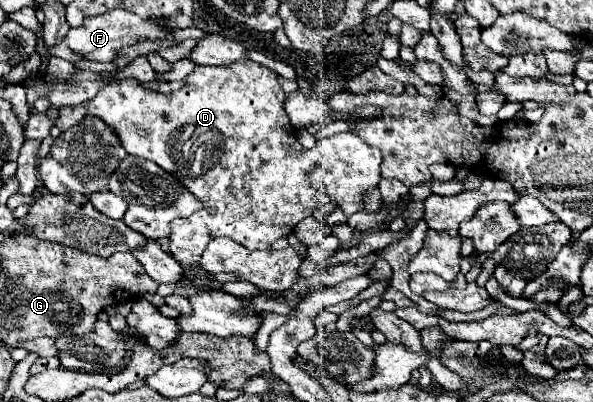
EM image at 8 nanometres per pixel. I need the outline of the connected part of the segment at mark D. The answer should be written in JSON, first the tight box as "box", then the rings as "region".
{"box":[57,60,381,286],"region":[[[239,60],[235,64],[229,64],[229,66],[197,66],[195,72],[191,76],[185,78],[185,86],[179,90],[179,92],[173,92],[173,94],[161,94],[161,92],[155,92],[155,90],[145,90],[141,86],[139,80],[121,80],[121,84],[109,84],[107,88],[103,88],[93,100],[81,104],[81,106],[65,106],[59,110],[59,118],[57,118],[57,128],[61,132],[65,132],[67,128],[71,128],[75,122],[79,122],[83,116],[99,116],[103,118],[109,126],[115,128],[123,148],[133,154],[133,156],[141,156],[145,160],[153,160],[155,164],[159,164],[163,170],[175,174],[205,206],[203,210],[195,212],[193,216],[189,218],[181,218],[181,220],[173,220],[171,222],[171,254],[173,258],[185,268],[185,276],[197,284],[197,286],[203,286],[207,280],[199,280],[195,278],[187,268],[191,264],[197,264],[201,260],[201,254],[203,250],[207,248],[207,244],[217,238],[217,236],[227,236],[239,244],[243,244],[245,248],[249,250],[267,250],[271,248],[271,244],[281,238],[281,236],[289,236],[293,232],[293,228],[307,216],[311,216],[314,210],[319,206],[318,198],[331,198],[335,204],[339,204],[347,214],[353,214],[357,210],[363,208],[363,196],[367,194],[367,190],[371,186],[377,186],[381,174],[379,174],[379,162],[381,162],[381,152],[369,144],[365,144],[363,140],[359,140],[357,134],[353,132],[341,132],[341,134],[333,134],[329,138],[323,138],[319,140],[311,150],[305,150],[299,142],[297,142],[296,134],[293,132],[293,126],[289,124],[289,116],[285,112],[285,92],[281,88],[281,84],[277,82],[279,74],[267,66],[261,66],[257,62],[251,62],[251,60]]]}

